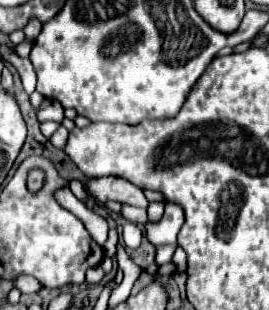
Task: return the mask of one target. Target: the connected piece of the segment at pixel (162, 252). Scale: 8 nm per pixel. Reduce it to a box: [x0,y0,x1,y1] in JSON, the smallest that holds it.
[155,245,177,265]

